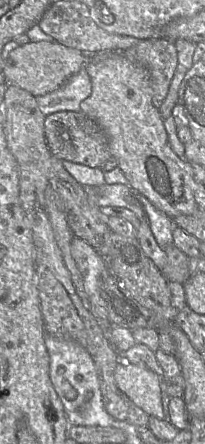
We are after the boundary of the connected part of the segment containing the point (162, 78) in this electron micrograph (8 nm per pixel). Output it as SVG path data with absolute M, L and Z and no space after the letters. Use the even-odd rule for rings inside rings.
M149 38L122 52L131 62L148 71L152 103L156 108L165 100L177 67L177 50L174 42L166 38Z

